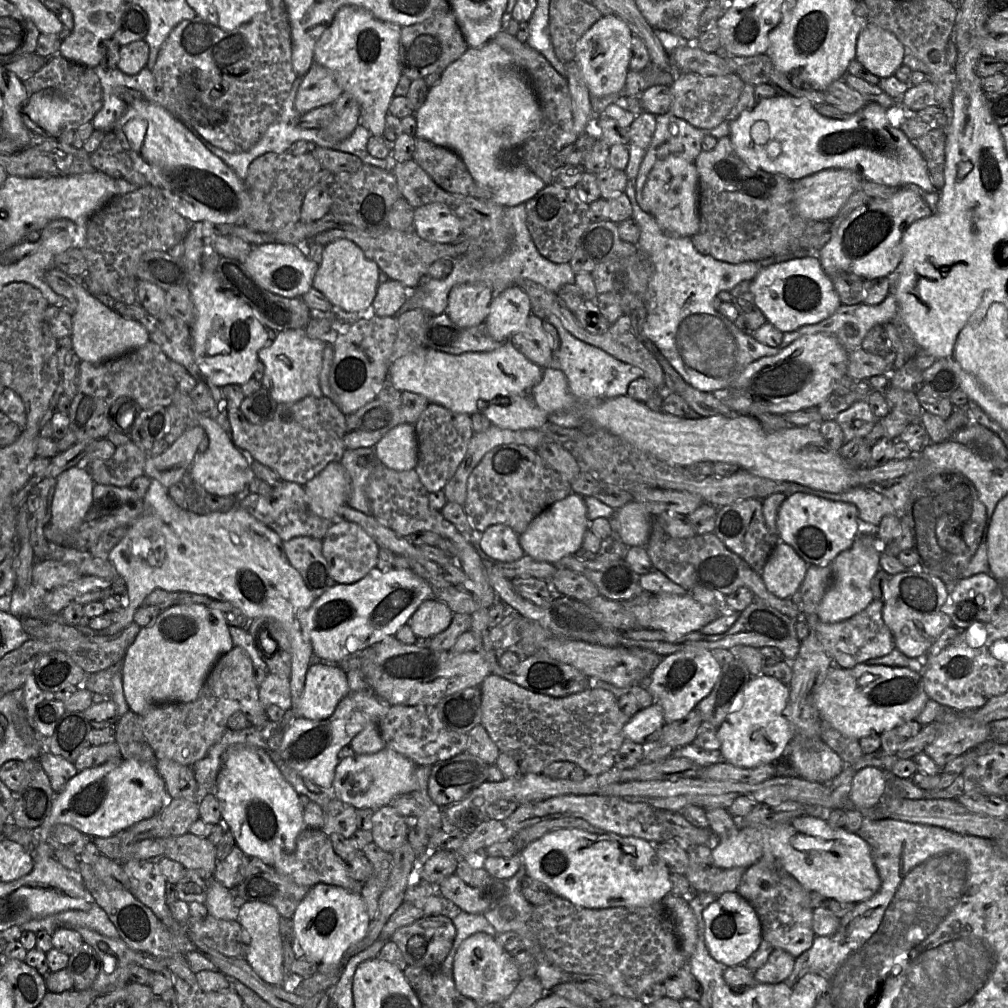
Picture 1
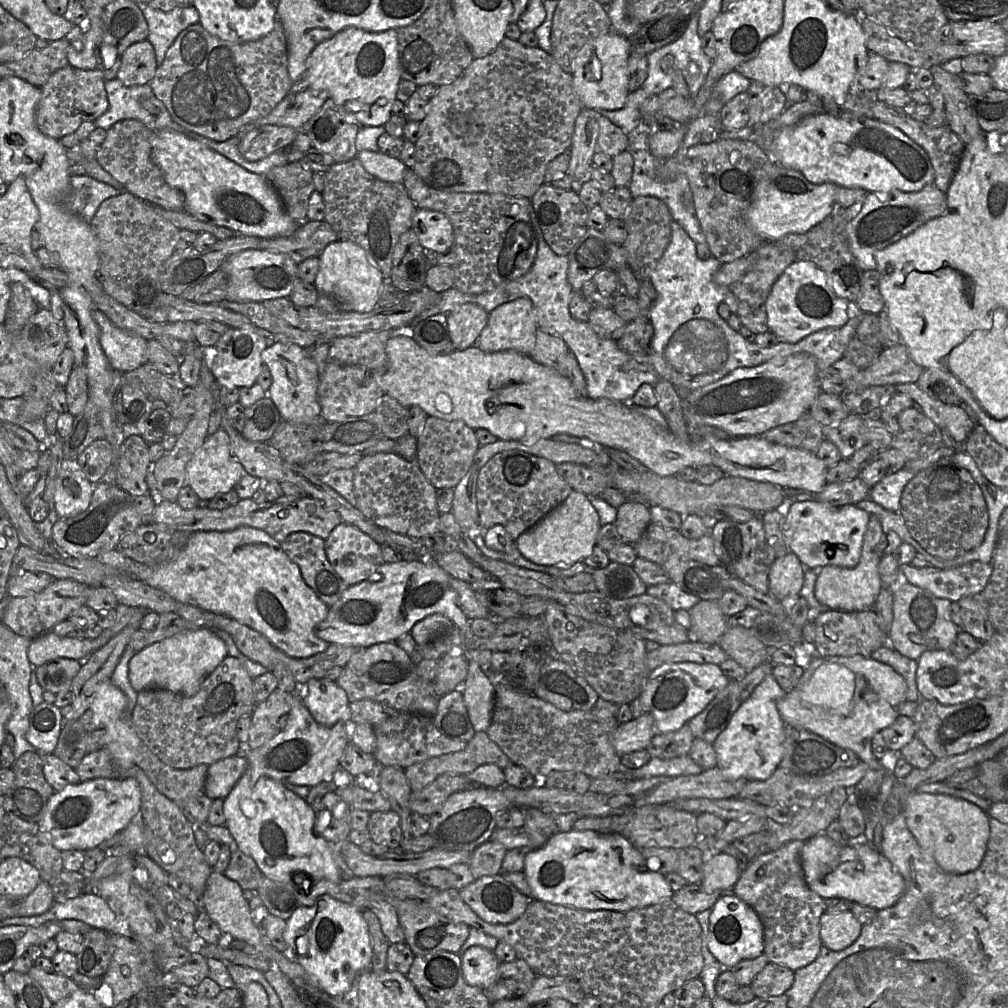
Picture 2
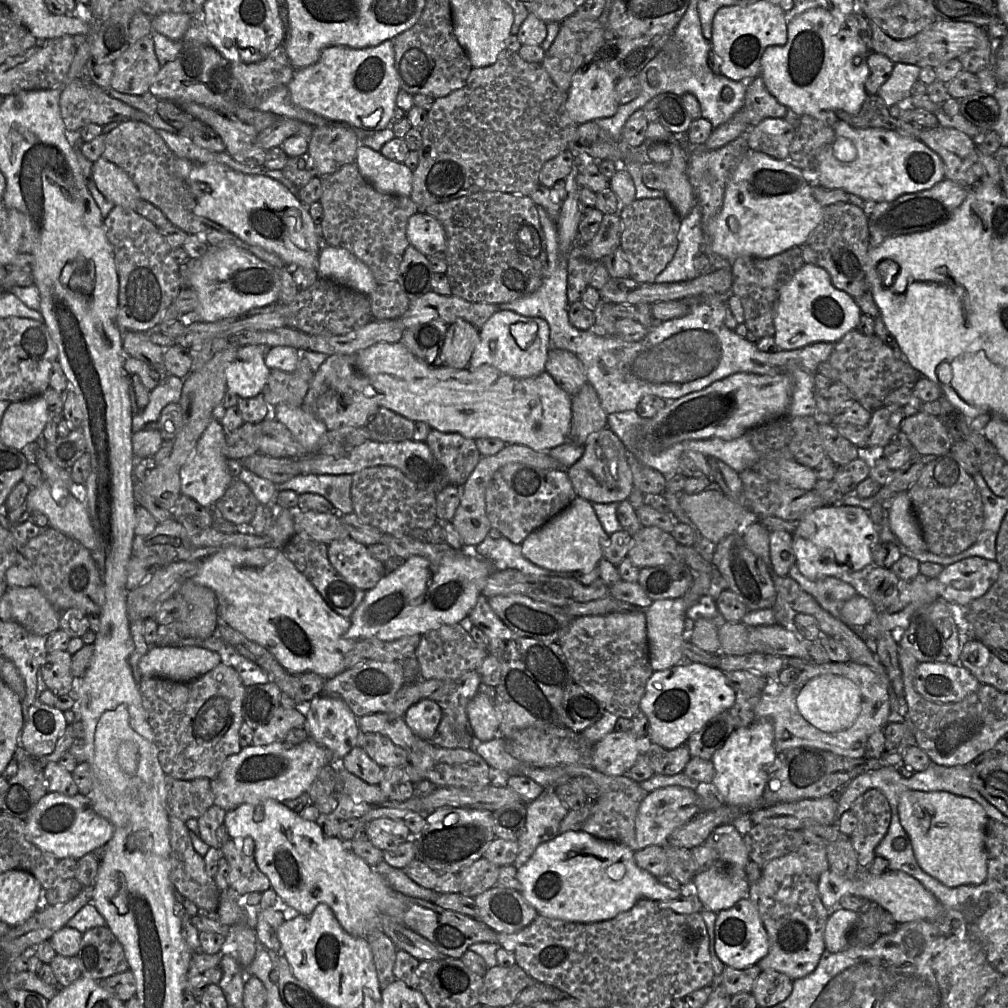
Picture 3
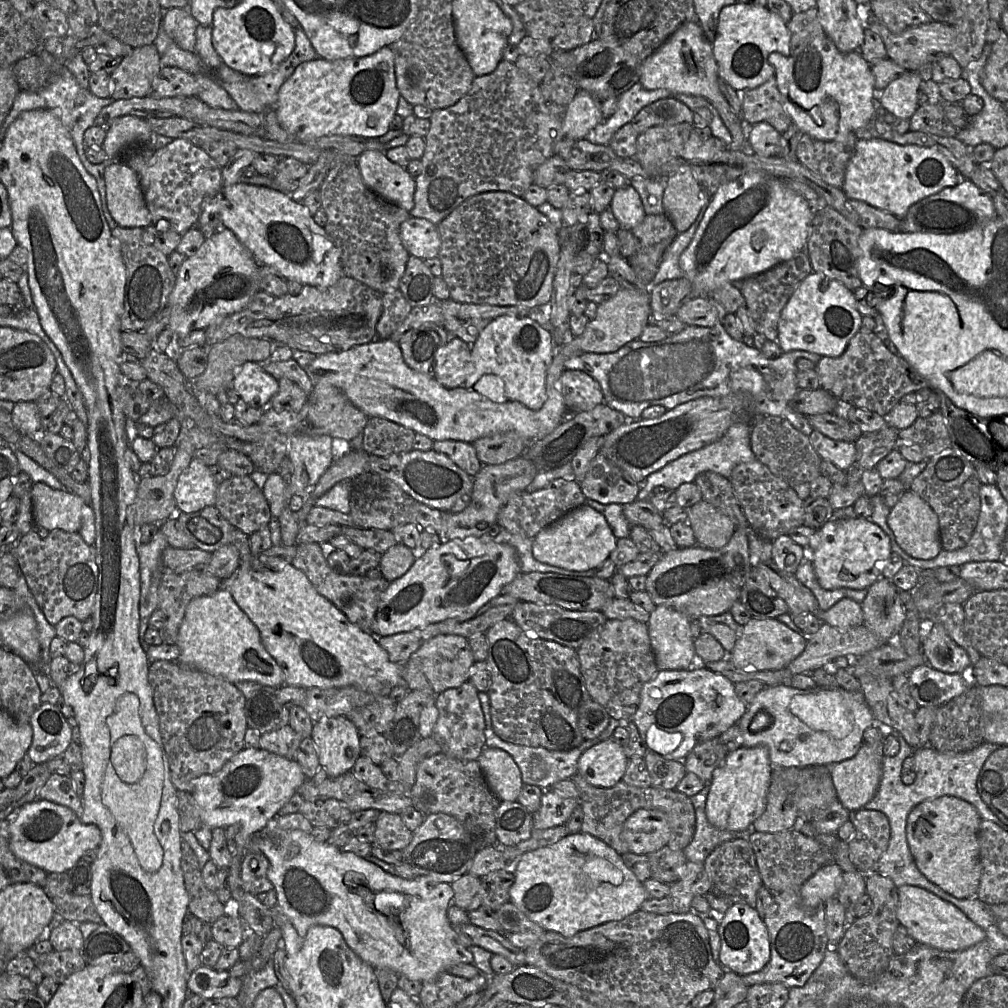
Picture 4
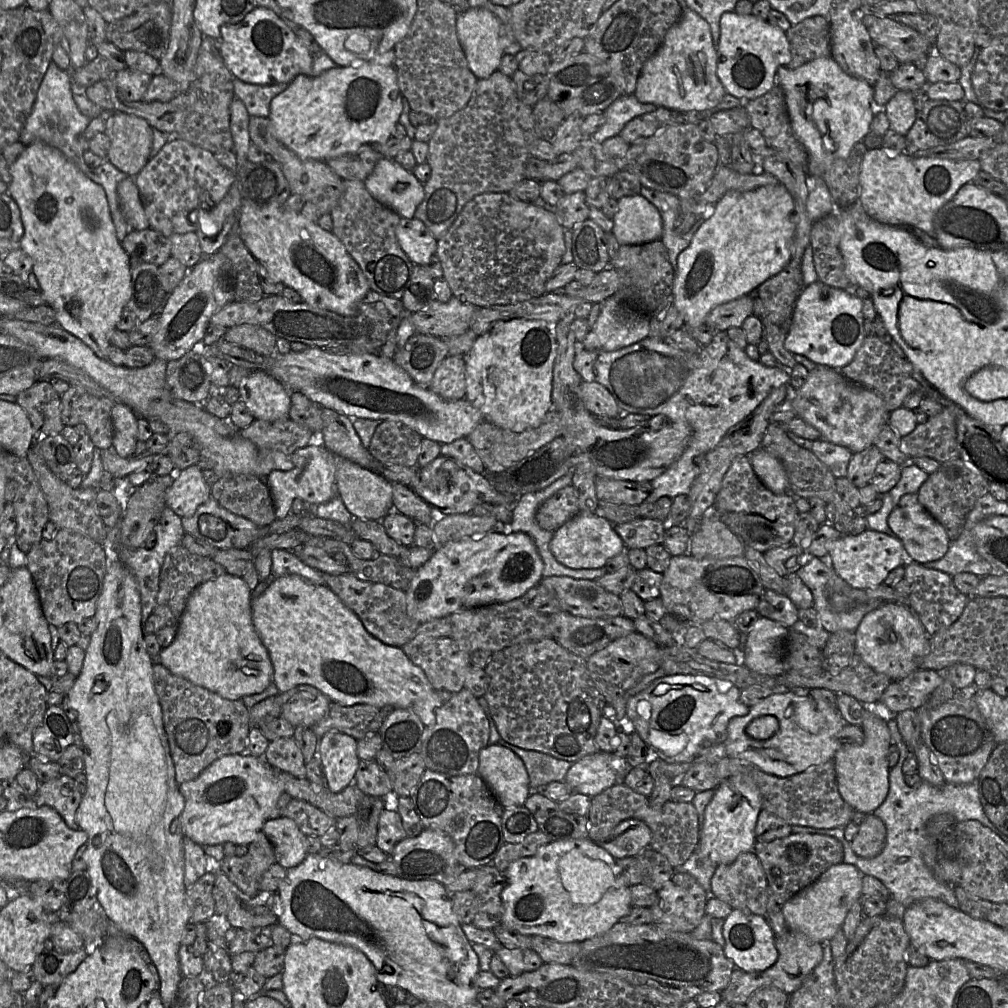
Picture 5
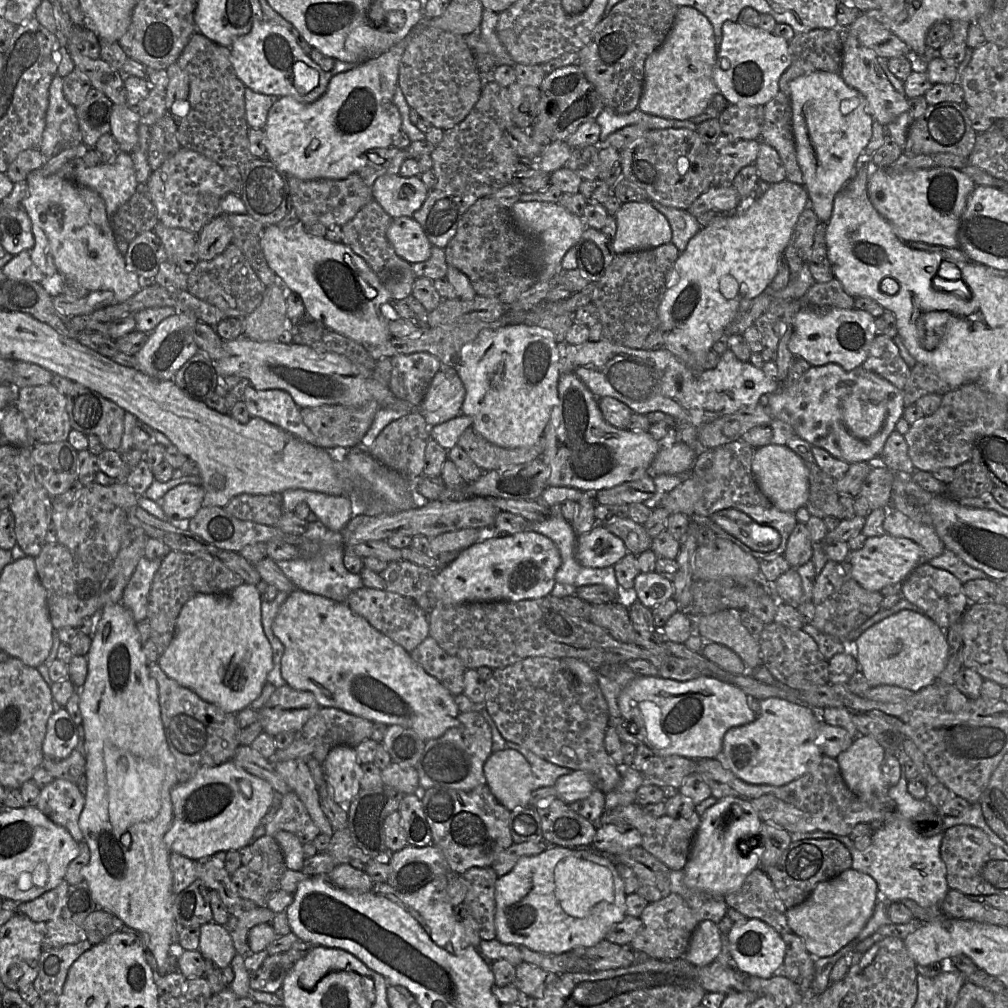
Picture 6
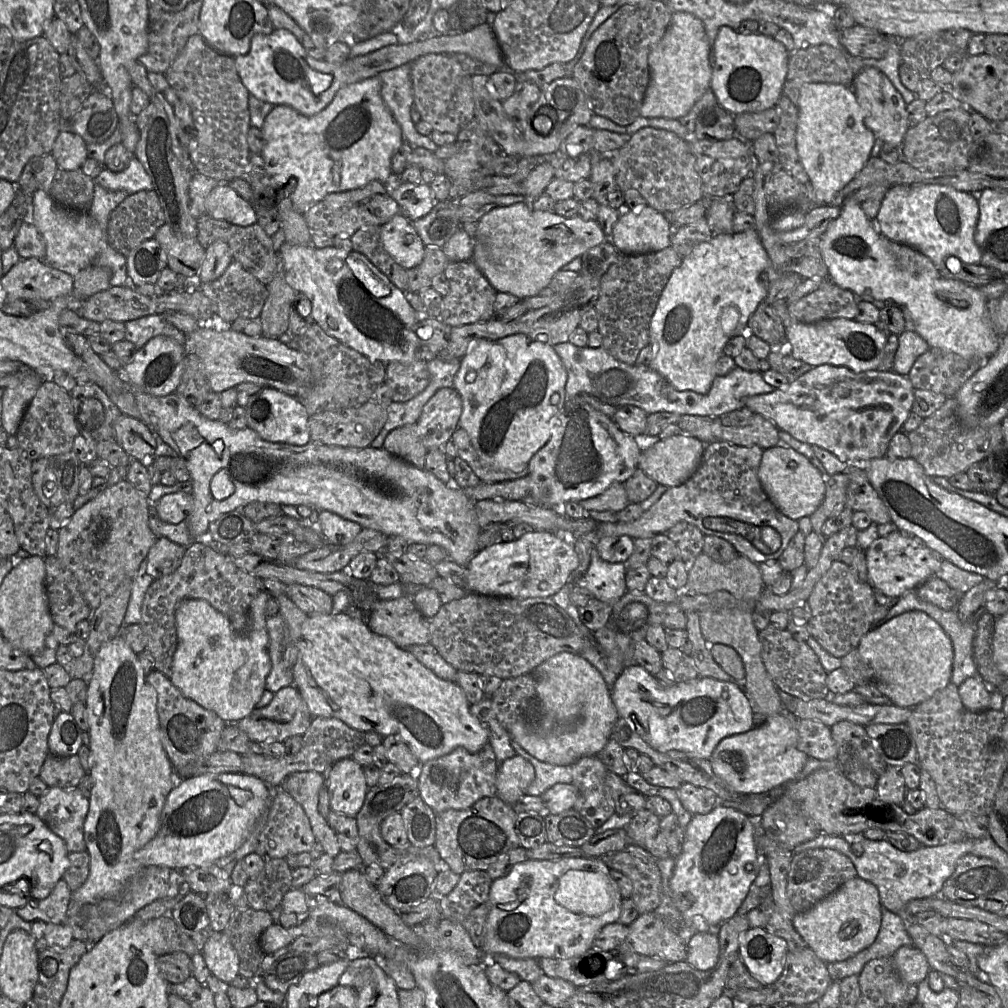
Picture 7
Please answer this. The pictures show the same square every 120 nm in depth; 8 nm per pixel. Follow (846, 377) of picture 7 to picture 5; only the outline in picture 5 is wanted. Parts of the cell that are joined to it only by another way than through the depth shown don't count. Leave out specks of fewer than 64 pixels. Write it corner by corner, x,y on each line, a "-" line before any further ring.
817,365
798,390
790,390
790,399
799,418
815,427
822,439
841,445
853,454
874,444
890,412
873,391
847,380
838,369

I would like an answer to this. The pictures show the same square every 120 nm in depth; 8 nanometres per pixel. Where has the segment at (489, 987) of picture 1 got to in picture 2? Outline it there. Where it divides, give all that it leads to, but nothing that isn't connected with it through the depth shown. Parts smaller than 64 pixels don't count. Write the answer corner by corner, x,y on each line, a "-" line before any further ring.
471,946
462,956
462,970
466,981
482,989
487,989
497,980
499,966
495,953
483,946

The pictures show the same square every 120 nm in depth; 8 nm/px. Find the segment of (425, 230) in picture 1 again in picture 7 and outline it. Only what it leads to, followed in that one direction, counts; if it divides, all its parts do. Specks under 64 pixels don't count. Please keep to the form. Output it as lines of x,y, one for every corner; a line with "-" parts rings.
402,213
381,225
380,239
386,252
406,270
418,266
424,258
425,245
413,221

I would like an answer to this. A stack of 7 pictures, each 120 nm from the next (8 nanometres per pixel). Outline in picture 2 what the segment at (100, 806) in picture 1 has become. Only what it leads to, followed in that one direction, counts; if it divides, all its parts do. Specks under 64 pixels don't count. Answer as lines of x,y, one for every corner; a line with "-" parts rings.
96,778
55,792
38,828
42,837
60,851
87,851
123,831
140,809
141,790
135,778

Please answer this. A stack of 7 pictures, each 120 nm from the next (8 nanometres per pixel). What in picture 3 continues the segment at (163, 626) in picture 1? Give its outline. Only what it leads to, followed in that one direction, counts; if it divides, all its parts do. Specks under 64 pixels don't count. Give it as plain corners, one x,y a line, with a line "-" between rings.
153,646
139,661
143,676
161,676
178,682
192,681
220,664
220,655
198,646

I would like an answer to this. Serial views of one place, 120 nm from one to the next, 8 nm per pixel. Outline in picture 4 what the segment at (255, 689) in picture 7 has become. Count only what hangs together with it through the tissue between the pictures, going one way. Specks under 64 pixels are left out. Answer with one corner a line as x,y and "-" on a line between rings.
227,589
191,600
185,610
175,643
180,650
177,662
220,676
229,682
254,681
276,689
284,685
284,674
265,649
259,631
237,605

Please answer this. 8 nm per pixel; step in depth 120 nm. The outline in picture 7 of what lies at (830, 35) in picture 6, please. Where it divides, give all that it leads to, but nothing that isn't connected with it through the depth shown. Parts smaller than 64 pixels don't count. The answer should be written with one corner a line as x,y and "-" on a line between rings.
827,44
791,51
782,95
798,108
800,89
806,83
834,83
851,88
855,74
846,53

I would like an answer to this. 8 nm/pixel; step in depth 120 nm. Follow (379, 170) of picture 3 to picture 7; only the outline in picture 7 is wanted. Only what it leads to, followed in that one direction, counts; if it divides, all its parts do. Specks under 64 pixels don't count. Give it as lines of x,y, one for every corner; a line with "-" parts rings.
401,182
389,195
399,204
400,213
410,221
417,220
427,215
439,202
435,199
429,185
422,183
415,185

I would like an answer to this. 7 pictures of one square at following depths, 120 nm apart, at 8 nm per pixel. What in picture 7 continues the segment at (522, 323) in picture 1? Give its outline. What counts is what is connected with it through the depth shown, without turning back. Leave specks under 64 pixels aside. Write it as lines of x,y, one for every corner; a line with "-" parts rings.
513,334
498,340
479,339
461,358
453,379
453,388
462,401
459,427
464,429
480,459
489,466
512,472
527,471
534,454
551,436
555,416
565,403
567,373
553,346
525,334

